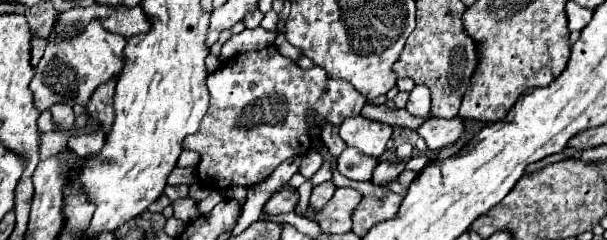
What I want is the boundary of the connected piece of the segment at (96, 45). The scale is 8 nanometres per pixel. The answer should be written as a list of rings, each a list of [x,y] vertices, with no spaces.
[[[58,16],[54,20],[54,26],[50,28],[44,56],[38,62],[36,74],[30,82],[30,90],[34,92],[34,100],[40,110],[48,110],[54,102],[66,102],[70,106],[72,104],[86,106],[96,86],[100,86],[114,74],[120,74],[124,66],[126,40],[120,34],[108,32],[98,18],[94,18],[84,30],[76,32],[74,36],[70,34],[62,36],[60,42],[56,42],[58,40],[56,26],[58,26]]]

